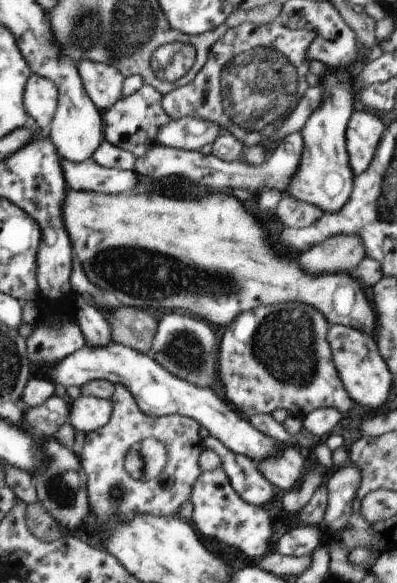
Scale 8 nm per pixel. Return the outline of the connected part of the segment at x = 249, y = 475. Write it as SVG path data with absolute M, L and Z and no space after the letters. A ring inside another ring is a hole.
M206 435L205 445L221 459L222 470L225 470L233 489L243 500L254 506L264 506L274 498L272 485L258 472L250 458L228 450L210 435Z

